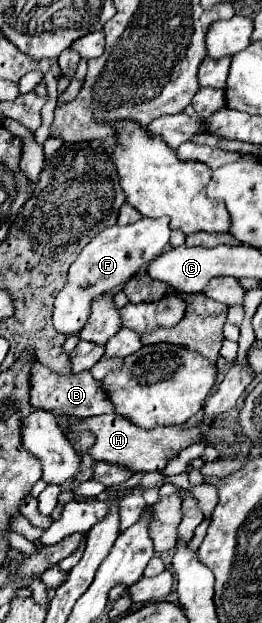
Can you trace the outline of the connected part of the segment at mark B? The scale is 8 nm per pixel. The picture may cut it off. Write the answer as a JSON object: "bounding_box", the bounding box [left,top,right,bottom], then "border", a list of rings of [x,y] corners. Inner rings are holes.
{"bounding_box":[30,362,114,418],"border":[[[36,362],[30,370],[30,404],[54,414],[62,412],[64,416],[74,416],[74,418],[88,418],[96,414],[114,412],[106,392],[102,390],[102,384],[96,382],[90,372],[58,376],[50,368],[42,366],[40,362]]]}

